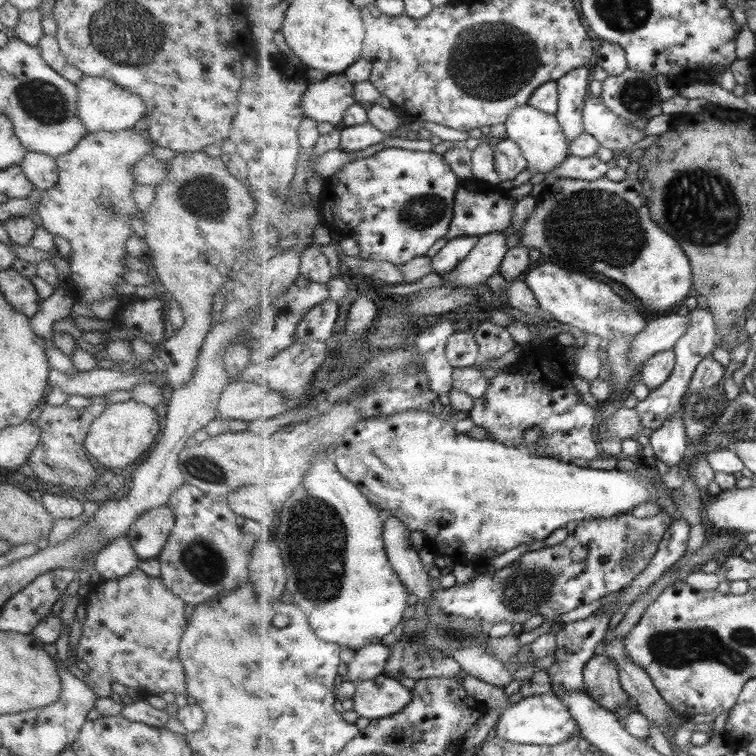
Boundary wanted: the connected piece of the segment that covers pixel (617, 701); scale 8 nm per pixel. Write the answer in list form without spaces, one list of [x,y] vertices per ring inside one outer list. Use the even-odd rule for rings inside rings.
[[[599,651],[588,663],[584,672],[588,694],[610,711],[621,705],[630,708],[631,695],[624,688],[620,664]]]

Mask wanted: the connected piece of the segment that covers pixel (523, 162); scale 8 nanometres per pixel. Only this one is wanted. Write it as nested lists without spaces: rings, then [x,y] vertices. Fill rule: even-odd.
[[[510,138],[503,139],[495,146],[497,168],[502,180],[514,180],[529,169],[529,160],[518,142]]]

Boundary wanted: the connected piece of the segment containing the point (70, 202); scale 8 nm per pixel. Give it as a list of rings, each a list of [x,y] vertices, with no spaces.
[[[134,128],[120,130],[120,132],[90,132],[66,154],[56,157],[59,168],[58,182],[49,190],[42,191],[37,212],[42,219],[42,228],[46,228],[54,236],[62,236],[71,242],[71,281],[74,289],[83,290],[84,297],[77,299],[80,302],[91,304],[102,298],[113,298],[114,288],[117,283],[126,282],[124,273],[127,267],[124,265],[124,257],[128,255],[126,241],[132,237],[134,229],[129,218],[130,214],[140,217],[140,209],[134,200],[133,191],[136,180],[132,176],[132,165],[144,155],[151,154],[156,145],[154,140],[148,138],[148,132],[136,132]]]

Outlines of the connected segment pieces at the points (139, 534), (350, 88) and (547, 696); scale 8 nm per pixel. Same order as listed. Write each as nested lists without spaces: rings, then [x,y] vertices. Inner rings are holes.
[[[162,505],[157,510],[144,511],[140,514],[132,525],[130,525],[130,530],[128,531],[128,538],[135,550],[135,554],[141,558],[141,560],[146,560],[150,558],[158,558],[160,552],[166,544],[166,540],[169,539],[170,533],[175,525],[175,516],[172,509],[167,505]]]
[[[344,74],[332,75],[322,82],[312,83],[304,97],[307,116],[318,122],[341,126],[346,112],[357,102],[354,88],[354,83]]]
[[[554,692],[531,695],[515,705],[511,704],[502,712],[493,731],[515,743],[539,746],[557,746],[574,736],[582,735],[574,713],[570,711],[566,701]]]

